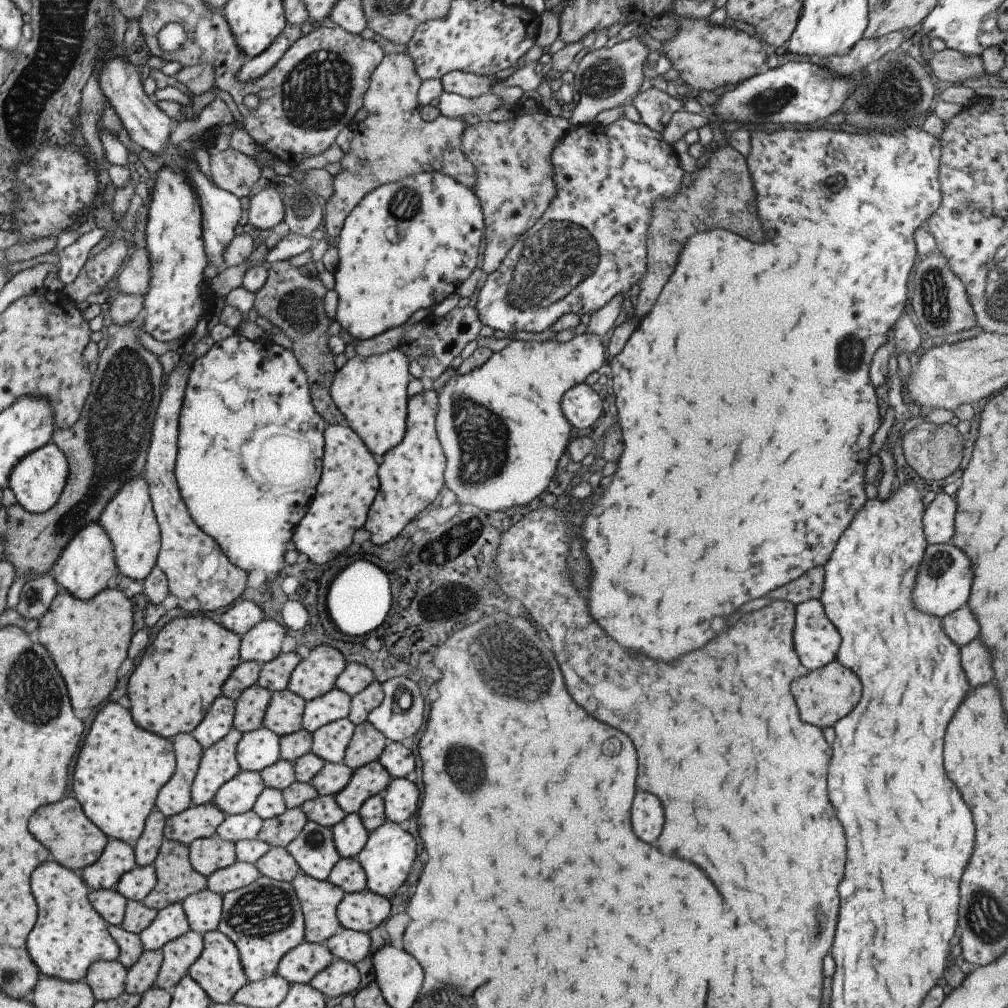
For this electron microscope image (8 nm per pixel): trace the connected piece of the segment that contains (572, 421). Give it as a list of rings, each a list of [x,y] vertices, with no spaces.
[[[581,383],[563,393],[560,409],[570,426],[588,429],[601,414],[601,401],[589,385]]]

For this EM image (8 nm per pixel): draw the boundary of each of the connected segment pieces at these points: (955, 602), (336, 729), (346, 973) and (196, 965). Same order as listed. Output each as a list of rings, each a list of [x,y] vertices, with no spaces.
[[[951,543],[935,544],[927,546],[927,552],[923,554],[923,560],[919,564],[919,576],[913,592],[913,604],[935,616],[945,616],[967,602],[969,590],[973,580],[973,568],[971,560]]]
[[[347,717],[320,726],[312,732],[311,752],[325,763],[341,763],[353,729]]]
[[[336,959],[312,976],[308,983],[326,998],[344,996],[358,989],[359,971],[353,964]]]
[[[209,931],[202,935],[202,953],[188,969],[188,976],[205,992],[212,1003],[226,1003],[246,982],[235,945],[221,932]]]

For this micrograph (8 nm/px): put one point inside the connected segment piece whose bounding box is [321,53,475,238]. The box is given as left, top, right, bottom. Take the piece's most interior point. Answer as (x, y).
(407, 145)

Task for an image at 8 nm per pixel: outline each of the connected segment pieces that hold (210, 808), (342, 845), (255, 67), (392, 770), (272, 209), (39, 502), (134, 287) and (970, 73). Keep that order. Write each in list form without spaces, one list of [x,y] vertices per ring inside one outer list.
[[[212,803],[191,805],[165,821],[163,836],[166,840],[188,846],[197,838],[214,835],[224,818],[225,814]]]
[[[349,813],[332,826],[332,839],[340,857],[356,857],[365,844],[367,835],[357,813]]]
[[[277,36],[268,47],[258,56],[251,58],[247,63],[240,67],[239,72],[235,74],[237,82],[249,82],[263,76],[269,68],[277,64],[277,60],[285,54],[289,48],[287,39]]]
[[[387,741],[377,762],[389,773],[391,779],[405,777],[415,768],[415,760],[405,742]]]
[[[272,184],[251,196],[247,212],[247,221],[259,230],[267,231],[279,224],[284,217],[284,206],[278,186]]]
[[[50,441],[23,456],[23,459],[19,460],[11,468],[9,478],[7,478],[9,480],[8,488],[13,492],[13,496],[15,496],[15,500],[17,501],[16,504],[20,508],[23,508],[25,512],[43,514],[51,506],[55,506],[55,502],[57,502],[63,491],[68,471],[69,468],[63,452],[60,452],[59,448]]]
[[[146,249],[134,252],[125,260],[116,279],[117,294],[141,297],[147,292],[151,268],[149,268],[149,256]]]
[[[944,49],[935,52],[924,65],[929,68],[929,72],[937,78],[941,86],[951,85],[983,76],[983,57],[984,55],[963,56],[955,50]]]

